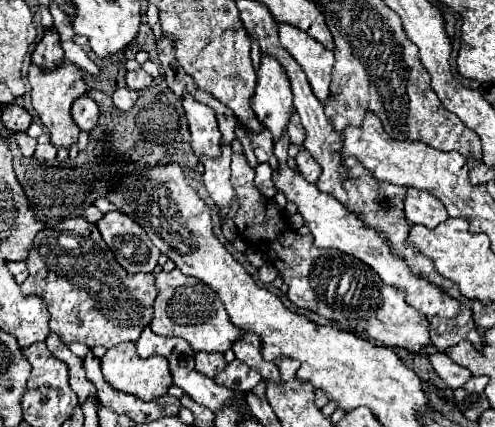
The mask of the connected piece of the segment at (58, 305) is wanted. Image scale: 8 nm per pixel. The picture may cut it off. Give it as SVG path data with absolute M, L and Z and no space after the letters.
M68 218L62 220L56 228L44 228L36 234L34 244L26 256L26 266L30 276L20 284L22 294L40 296L50 312L50 330L60 336L64 344L86 344L114 348L120 342L136 342L142 328L150 324L152 316L152 302L158 294L154 286L154 274L130 274L126 272L116 260L106 242L102 240L100 232L94 224L86 222L84 218Z

